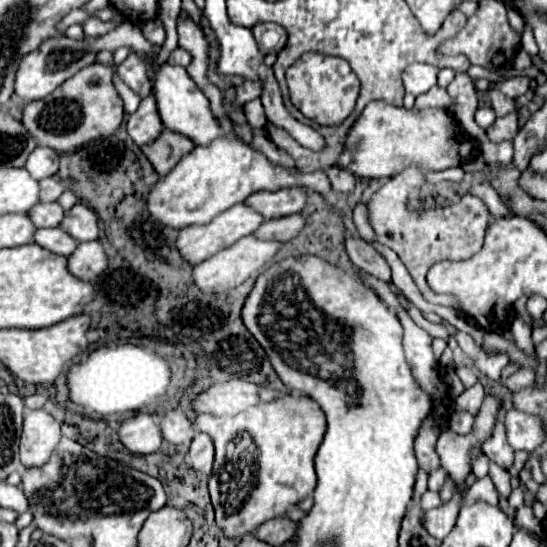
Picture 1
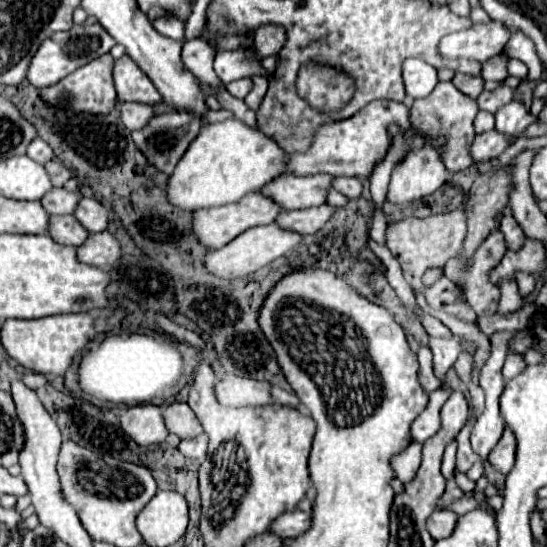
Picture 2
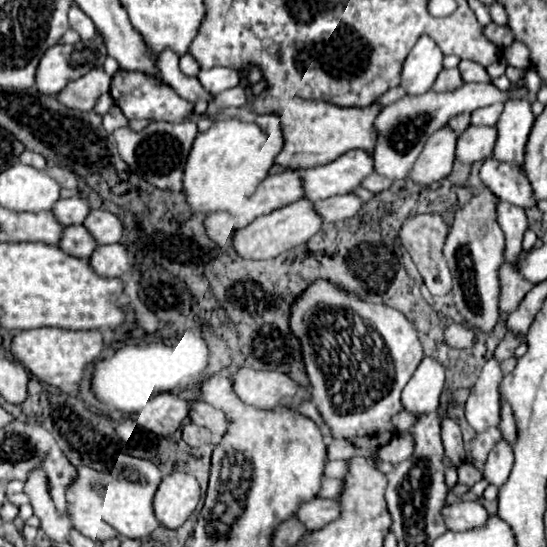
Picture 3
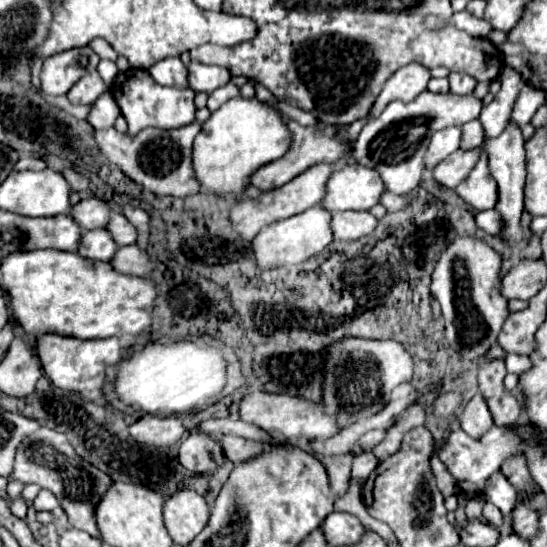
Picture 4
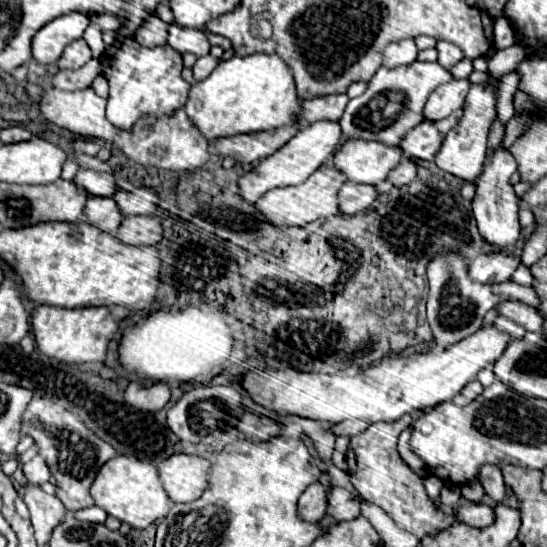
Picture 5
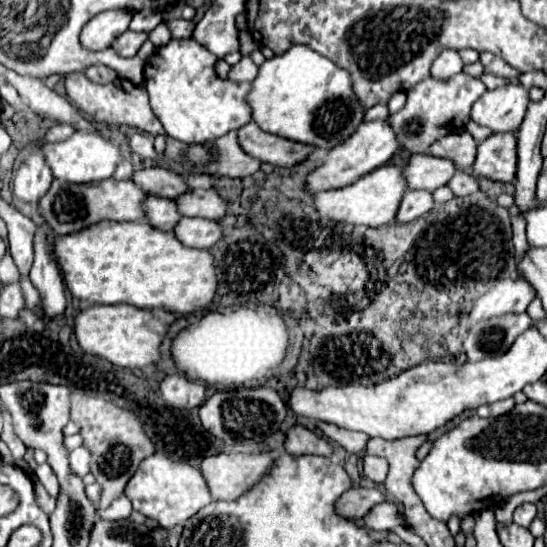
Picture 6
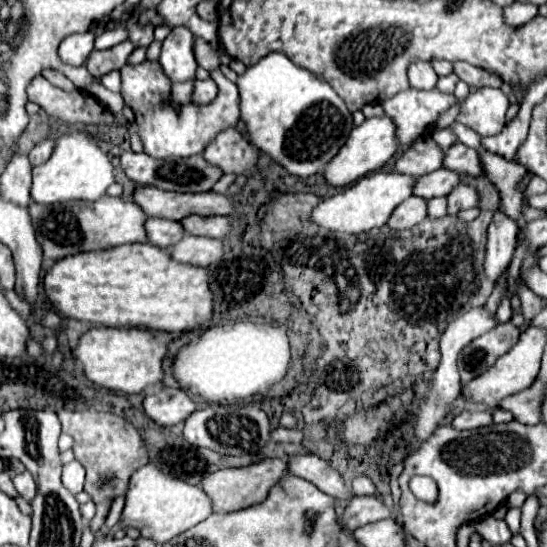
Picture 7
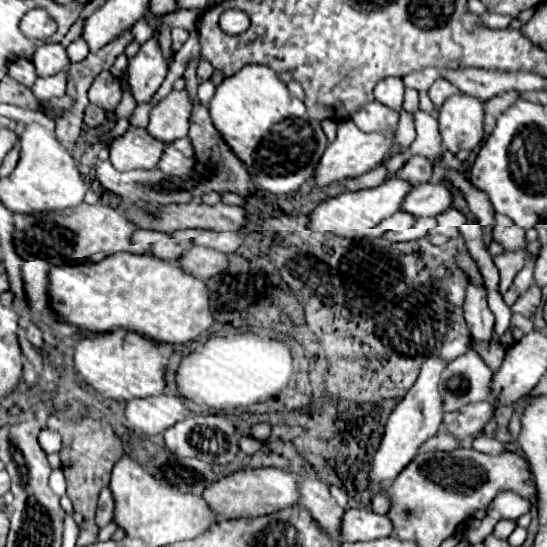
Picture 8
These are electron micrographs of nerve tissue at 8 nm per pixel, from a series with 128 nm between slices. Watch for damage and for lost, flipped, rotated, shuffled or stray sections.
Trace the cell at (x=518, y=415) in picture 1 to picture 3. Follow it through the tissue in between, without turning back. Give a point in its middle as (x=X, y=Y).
(x=499, y=467)

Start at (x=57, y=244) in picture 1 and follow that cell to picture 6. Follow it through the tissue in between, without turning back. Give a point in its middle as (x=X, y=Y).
(x=162, y=214)

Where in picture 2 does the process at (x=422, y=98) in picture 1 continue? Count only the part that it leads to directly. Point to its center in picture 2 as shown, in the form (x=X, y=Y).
(x=446, y=112)

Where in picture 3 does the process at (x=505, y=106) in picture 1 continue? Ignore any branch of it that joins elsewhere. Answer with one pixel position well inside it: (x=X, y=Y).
(x=515, y=125)

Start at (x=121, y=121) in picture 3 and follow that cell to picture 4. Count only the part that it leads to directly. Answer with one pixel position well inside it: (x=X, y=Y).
(x=104, y=113)

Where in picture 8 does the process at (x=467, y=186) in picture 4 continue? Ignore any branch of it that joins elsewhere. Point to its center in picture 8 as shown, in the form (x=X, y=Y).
(x=418, y=170)

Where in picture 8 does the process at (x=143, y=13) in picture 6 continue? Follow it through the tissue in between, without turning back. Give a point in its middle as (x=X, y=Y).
(x=79, y=50)

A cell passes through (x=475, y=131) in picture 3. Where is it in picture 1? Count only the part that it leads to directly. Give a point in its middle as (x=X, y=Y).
(x=505, y=128)

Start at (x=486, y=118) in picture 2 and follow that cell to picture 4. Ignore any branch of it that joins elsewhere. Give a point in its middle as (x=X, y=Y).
(x=472, y=136)

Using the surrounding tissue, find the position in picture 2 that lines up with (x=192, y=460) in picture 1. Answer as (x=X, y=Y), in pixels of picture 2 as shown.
(x=183, y=453)

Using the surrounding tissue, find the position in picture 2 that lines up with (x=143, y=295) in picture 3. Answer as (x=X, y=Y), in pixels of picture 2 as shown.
(x=148, y=284)

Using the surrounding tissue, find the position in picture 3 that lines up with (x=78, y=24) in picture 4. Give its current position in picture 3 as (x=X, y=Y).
(x=81, y=21)

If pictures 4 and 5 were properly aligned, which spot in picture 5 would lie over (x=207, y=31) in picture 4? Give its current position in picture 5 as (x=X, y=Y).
(x=194, y=1)

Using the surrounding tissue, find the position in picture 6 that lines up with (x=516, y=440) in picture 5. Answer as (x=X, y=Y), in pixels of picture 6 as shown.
(x=544, y=456)

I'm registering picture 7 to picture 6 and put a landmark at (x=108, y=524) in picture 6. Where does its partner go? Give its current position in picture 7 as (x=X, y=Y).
(x=92, y=543)

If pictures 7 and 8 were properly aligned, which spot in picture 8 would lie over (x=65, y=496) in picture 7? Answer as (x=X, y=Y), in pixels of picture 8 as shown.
(x=42, y=501)

